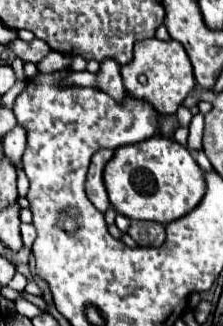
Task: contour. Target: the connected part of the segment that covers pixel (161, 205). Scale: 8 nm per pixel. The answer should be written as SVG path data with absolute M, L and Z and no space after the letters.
M160 134L140 144L120 146L104 168L104 184L116 212L130 220L152 220L160 224L186 216L198 206L206 192L204 172L192 154L178 142Z

